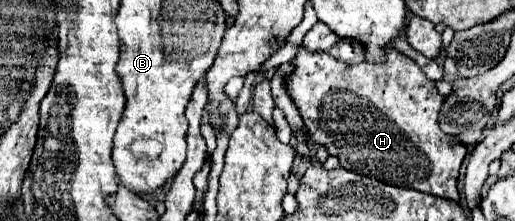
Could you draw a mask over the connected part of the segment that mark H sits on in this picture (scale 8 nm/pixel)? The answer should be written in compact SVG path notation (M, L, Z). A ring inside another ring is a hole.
M300 44L292 58L294 70L286 76L284 86L292 102L302 100L294 104L304 118L310 138L336 156L342 168L370 176L366 166L406 166L402 178L398 174L390 178L392 186L414 188L458 202L456 180L466 146L438 128L438 112L444 98L418 64L396 48L386 46L386 60L392 62L350 66L338 62L328 52L310 52Z

